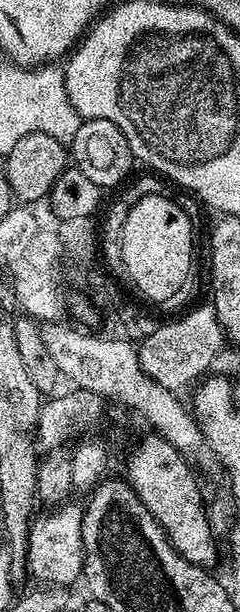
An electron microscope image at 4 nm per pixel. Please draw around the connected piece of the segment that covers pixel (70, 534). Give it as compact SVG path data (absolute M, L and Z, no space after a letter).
M65 502L46 516L38 515L29 525L27 572L45 586L70 586L82 579L85 570L85 551L81 541L82 505Z

